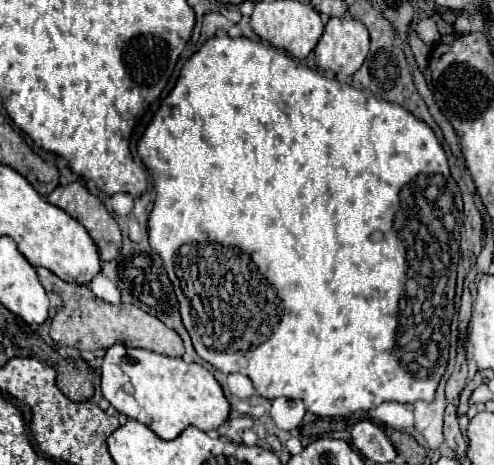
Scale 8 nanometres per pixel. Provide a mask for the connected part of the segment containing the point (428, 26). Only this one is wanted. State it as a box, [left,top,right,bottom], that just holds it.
[417,19,441,47]

